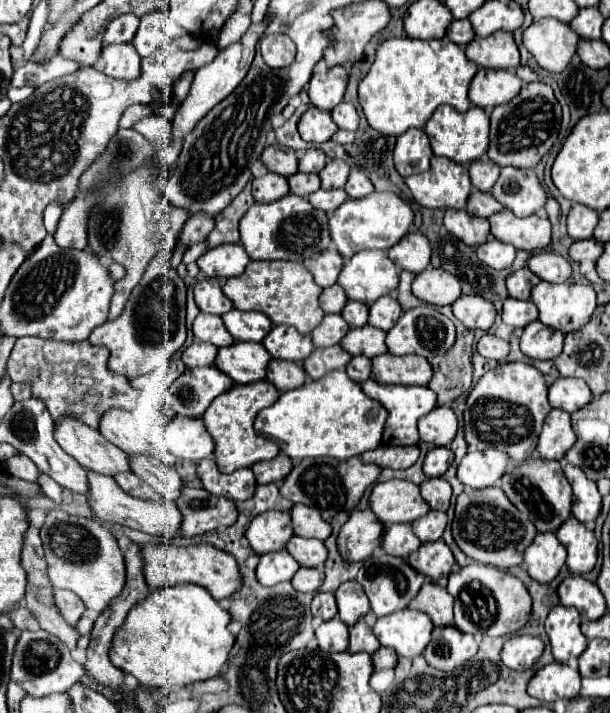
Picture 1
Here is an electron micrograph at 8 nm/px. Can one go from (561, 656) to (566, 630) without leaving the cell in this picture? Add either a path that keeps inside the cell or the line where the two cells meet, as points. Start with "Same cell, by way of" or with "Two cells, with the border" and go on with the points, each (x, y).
Same cell, by way of (563, 652)

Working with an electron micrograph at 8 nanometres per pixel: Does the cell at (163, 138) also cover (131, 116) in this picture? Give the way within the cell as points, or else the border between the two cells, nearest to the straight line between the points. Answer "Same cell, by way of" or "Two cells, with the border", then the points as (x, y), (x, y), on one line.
Two cells, with the border (133, 129), (133, 127), (139, 121), (142, 121), (145, 117), (155, 115), (156, 112)

